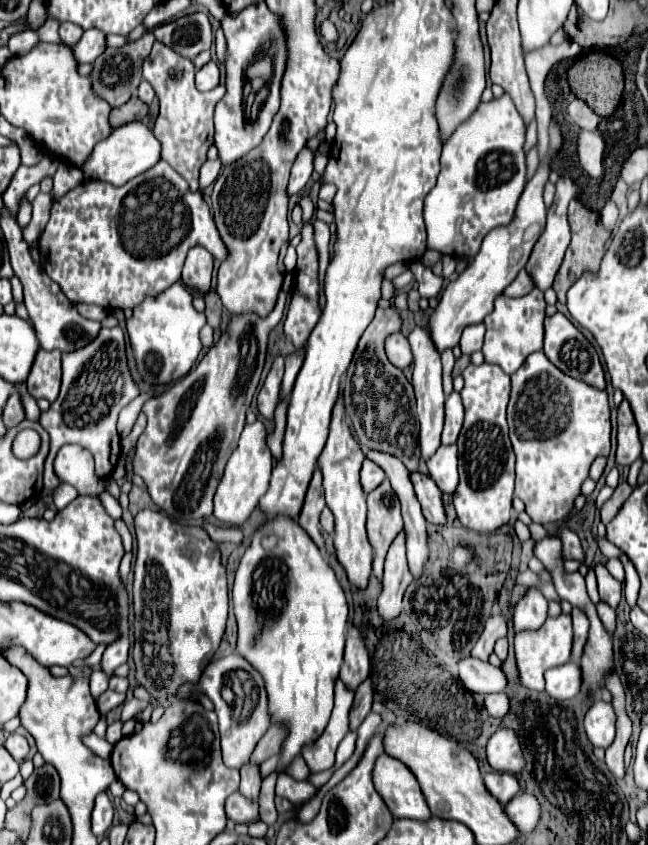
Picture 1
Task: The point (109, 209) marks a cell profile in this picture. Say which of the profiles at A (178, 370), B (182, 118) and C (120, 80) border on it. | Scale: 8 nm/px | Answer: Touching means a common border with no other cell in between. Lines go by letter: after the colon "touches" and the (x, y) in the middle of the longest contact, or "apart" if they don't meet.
A: touches (157, 295)
B: touches (179, 175)
C: apart

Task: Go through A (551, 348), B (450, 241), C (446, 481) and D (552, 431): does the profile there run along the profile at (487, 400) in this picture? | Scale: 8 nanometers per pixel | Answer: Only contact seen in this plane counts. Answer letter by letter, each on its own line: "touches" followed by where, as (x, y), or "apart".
A: apart
B: apart
C: touches (457, 469)
D: touches (506, 416)

